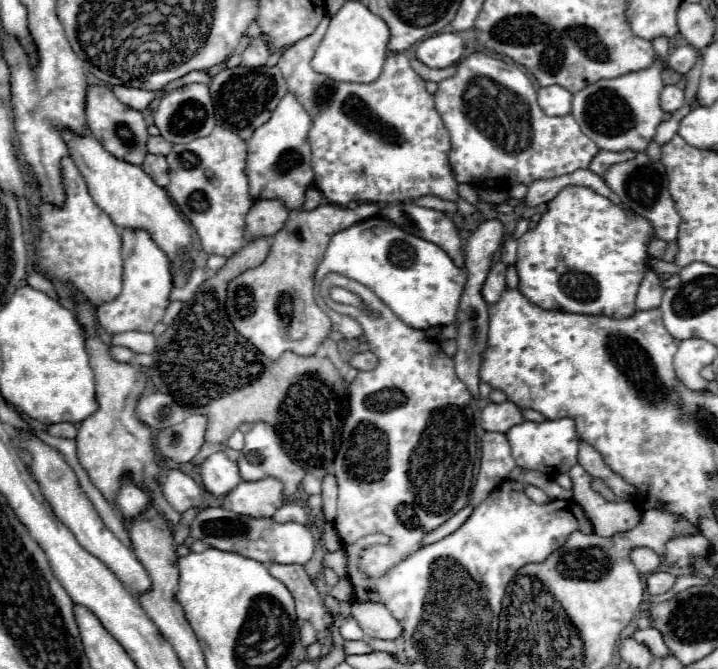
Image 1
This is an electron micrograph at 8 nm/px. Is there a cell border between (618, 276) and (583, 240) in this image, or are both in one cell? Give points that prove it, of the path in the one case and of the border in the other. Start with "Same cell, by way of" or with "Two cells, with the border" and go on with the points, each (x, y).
Same cell, by way of (609, 278)

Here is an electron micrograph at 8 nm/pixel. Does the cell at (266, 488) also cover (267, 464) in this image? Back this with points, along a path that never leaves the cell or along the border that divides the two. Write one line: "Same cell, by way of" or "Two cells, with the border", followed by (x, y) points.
Two cells, with the border (251, 483), (253, 483), (254, 481), (260, 481), (260, 479), (278, 479), (278, 481), (282, 482), (283, 494), (287, 500)

